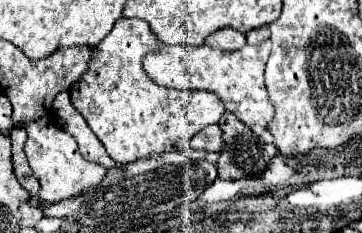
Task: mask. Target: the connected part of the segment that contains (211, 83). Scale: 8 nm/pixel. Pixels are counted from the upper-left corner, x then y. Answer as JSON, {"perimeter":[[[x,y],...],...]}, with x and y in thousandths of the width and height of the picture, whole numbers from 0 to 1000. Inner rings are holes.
{"perimeter":[[[735,172],[713,197],[680,189],[652,223],[613,223],[602,206],[558,197],[442,197],[442,215],[398,240],[392,283],[403,318],[453,378],[481,386],[580,386],[597,395],[624,472],[646,481],[680,541],[740,541],[751,524],[757,455],[729,369],[729,283],[740,266],[751,180]]]}

